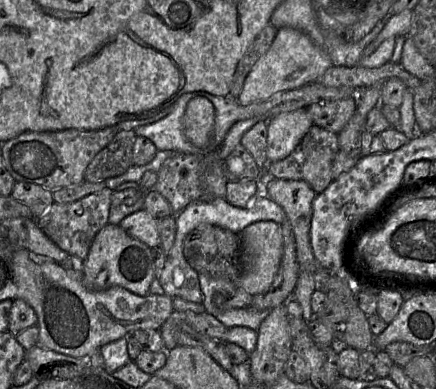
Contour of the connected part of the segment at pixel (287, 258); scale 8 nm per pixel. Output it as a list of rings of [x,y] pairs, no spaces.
[[[288,220],[281,224],[283,254],[279,269],[269,288],[261,294],[253,295],[250,306],[256,310],[273,309],[284,305],[296,286],[299,265],[296,258],[295,239]]]

